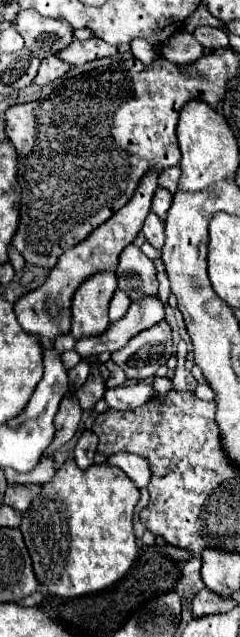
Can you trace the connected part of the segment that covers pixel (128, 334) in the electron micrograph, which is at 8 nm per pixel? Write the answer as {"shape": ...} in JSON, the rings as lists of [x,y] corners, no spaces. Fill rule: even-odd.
{"shape":[[[145,296],[145,300],[131,302],[127,314],[113,322],[101,336],[91,336],[91,338],[81,338],[75,344],[75,350],[79,352],[81,358],[89,358],[99,352],[115,352],[123,348],[133,336],[139,332],[155,326],[165,318],[165,308],[159,296]]]}

